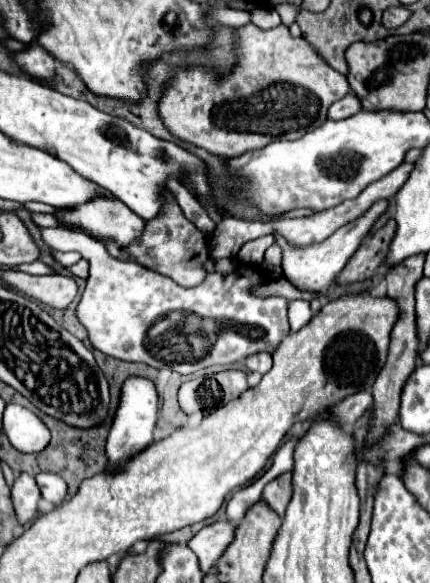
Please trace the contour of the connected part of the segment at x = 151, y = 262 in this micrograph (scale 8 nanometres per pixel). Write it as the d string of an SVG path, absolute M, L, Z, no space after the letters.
M164 189L164 193L160 193L160 197L164 197L164 205L162 205L160 213L156 215L156 219L146 221L144 231L138 237L138 241L132 241L130 245L122 247L122 251L128 253L134 263L140 263L152 271L158 271L182 287L196 287L208 275L206 267L204 267L206 261L210 259L208 233L200 231L196 225L192 225L192 221L188 221L184 217L182 209L170 189Z

